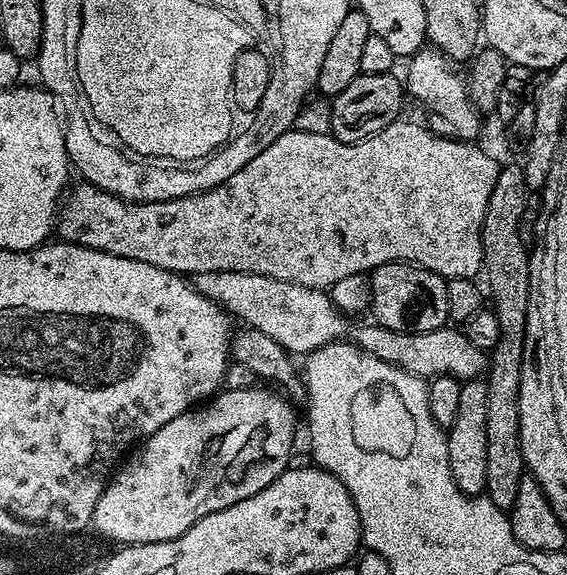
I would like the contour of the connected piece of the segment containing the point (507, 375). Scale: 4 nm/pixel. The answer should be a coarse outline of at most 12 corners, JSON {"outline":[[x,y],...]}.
{"outline":[[522,165],[493,184],[482,273],[501,324],[485,381],[485,497],[510,512],[525,476],[521,360],[533,258]]}

